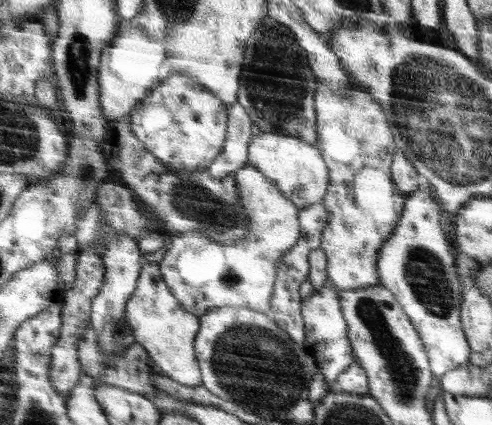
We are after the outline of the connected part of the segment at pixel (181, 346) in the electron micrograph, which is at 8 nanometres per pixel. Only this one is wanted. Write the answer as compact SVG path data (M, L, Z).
M142 262L141 278L130 297L125 312L125 320L134 329L137 342L147 350L153 363L179 384L197 386L202 384L201 366L198 364L195 342L200 330L201 320L183 307L178 298L171 293L160 268L160 263Z

